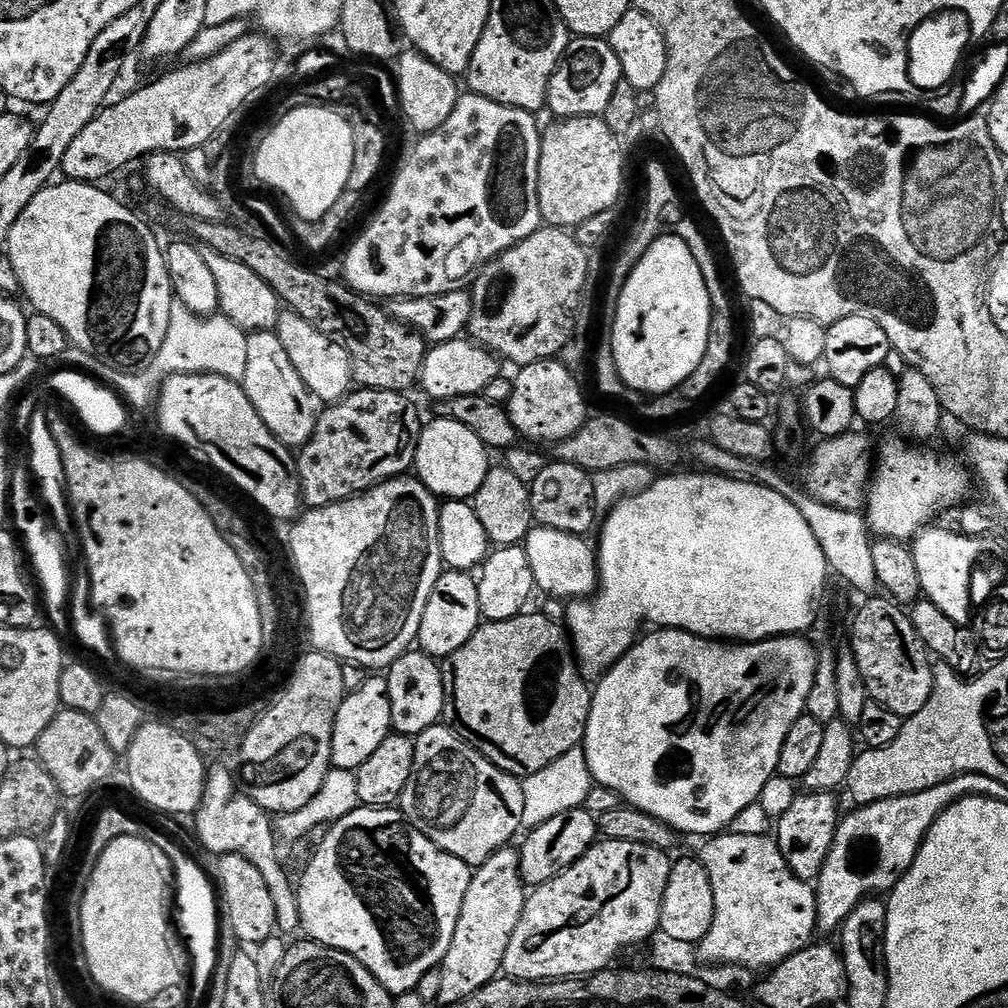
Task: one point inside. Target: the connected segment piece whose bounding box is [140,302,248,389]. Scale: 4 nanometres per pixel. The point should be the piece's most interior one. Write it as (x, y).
(213, 344)

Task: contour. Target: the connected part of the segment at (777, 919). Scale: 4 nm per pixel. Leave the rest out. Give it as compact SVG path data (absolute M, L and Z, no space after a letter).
M728 830L707 841L698 853L706 874L710 874L710 886L714 890L714 922L698 945L700 956L712 964L737 964L740 968L764 968L771 970L790 958L798 950L807 948L817 935L816 889L809 881L798 878L788 869L782 850L771 835L755 836L752 832Z

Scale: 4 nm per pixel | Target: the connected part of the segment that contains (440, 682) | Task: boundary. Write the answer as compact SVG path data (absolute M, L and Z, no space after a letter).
M409 650L386 669L393 729L401 736L417 737L430 726L441 723L444 715L444 674L437 657Z

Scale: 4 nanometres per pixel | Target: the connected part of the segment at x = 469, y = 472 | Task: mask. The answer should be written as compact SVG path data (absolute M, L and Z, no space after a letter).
M436 418L433 421L433 424L425 423L421 427L420 441L416 447L415 475L437 498L471 501L488 473L489 449L485 448L478 434L462 426L462 422L443 418Z

